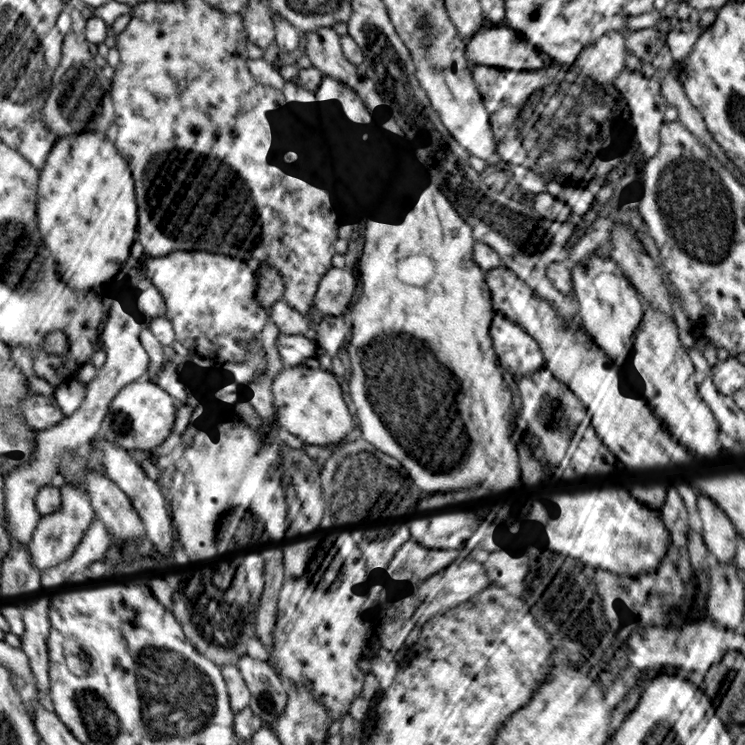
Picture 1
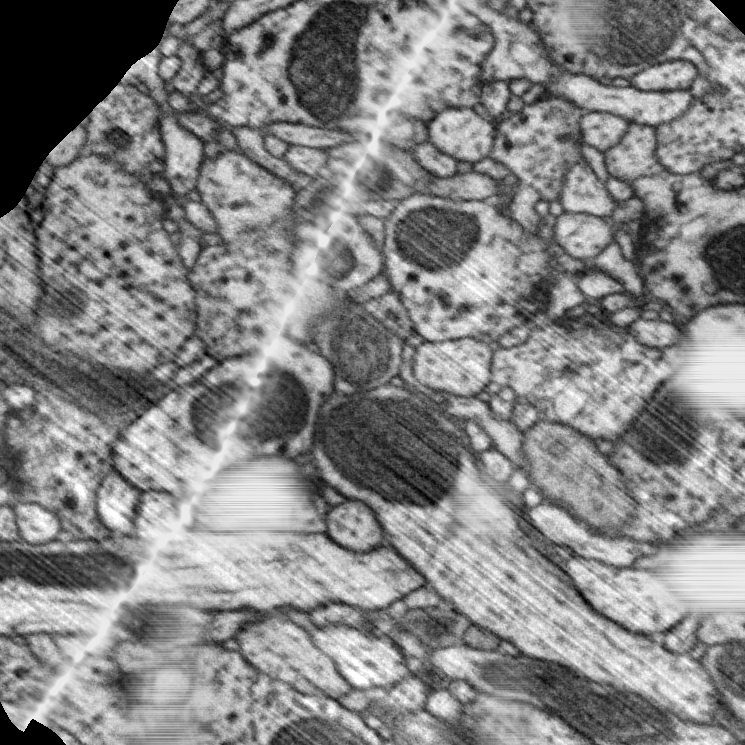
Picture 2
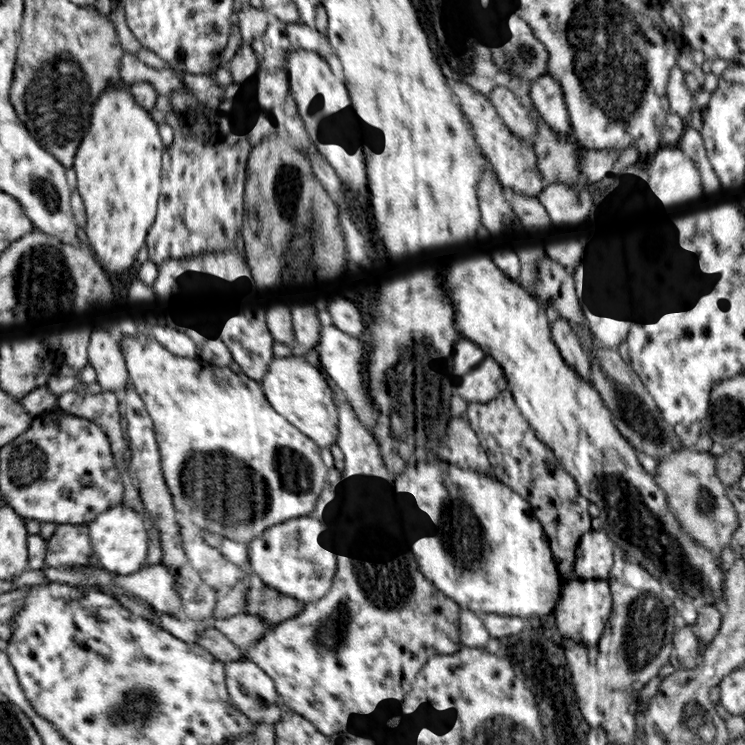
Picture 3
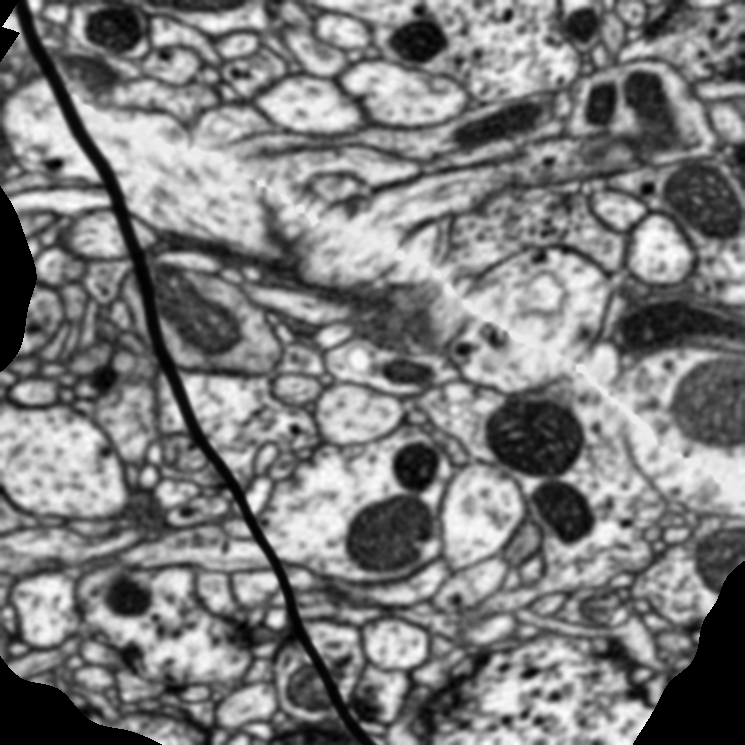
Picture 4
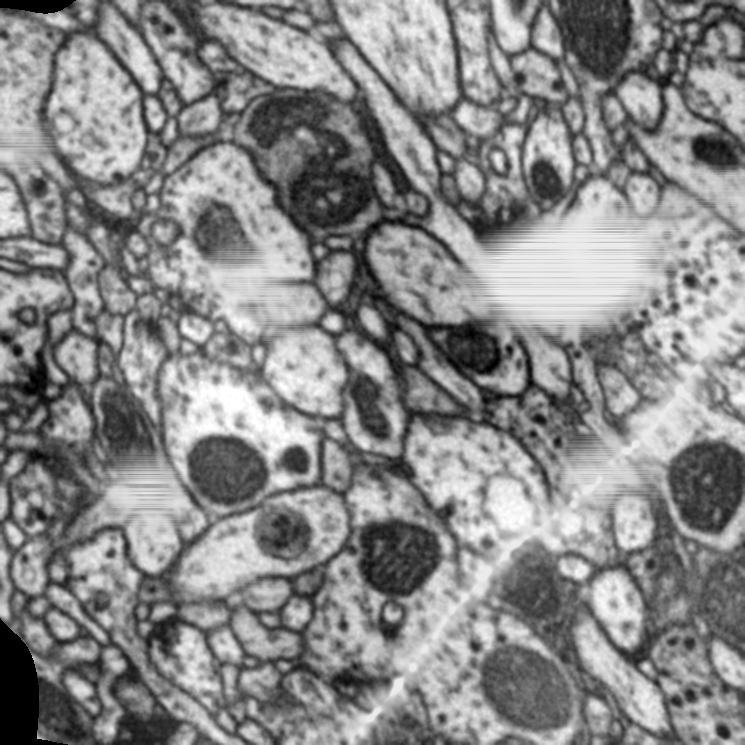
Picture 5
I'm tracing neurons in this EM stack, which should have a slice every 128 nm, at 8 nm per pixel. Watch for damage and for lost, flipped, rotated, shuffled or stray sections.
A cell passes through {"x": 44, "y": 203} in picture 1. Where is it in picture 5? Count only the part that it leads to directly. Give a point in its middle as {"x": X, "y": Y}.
{"x": 96, "y": 116}

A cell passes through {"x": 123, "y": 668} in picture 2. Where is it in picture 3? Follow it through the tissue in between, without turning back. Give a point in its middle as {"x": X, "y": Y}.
{"x": 697, "y": 497}

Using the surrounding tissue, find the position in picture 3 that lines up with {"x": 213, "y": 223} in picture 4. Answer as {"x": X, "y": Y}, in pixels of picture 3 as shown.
{"x": 413, "y": 223}

